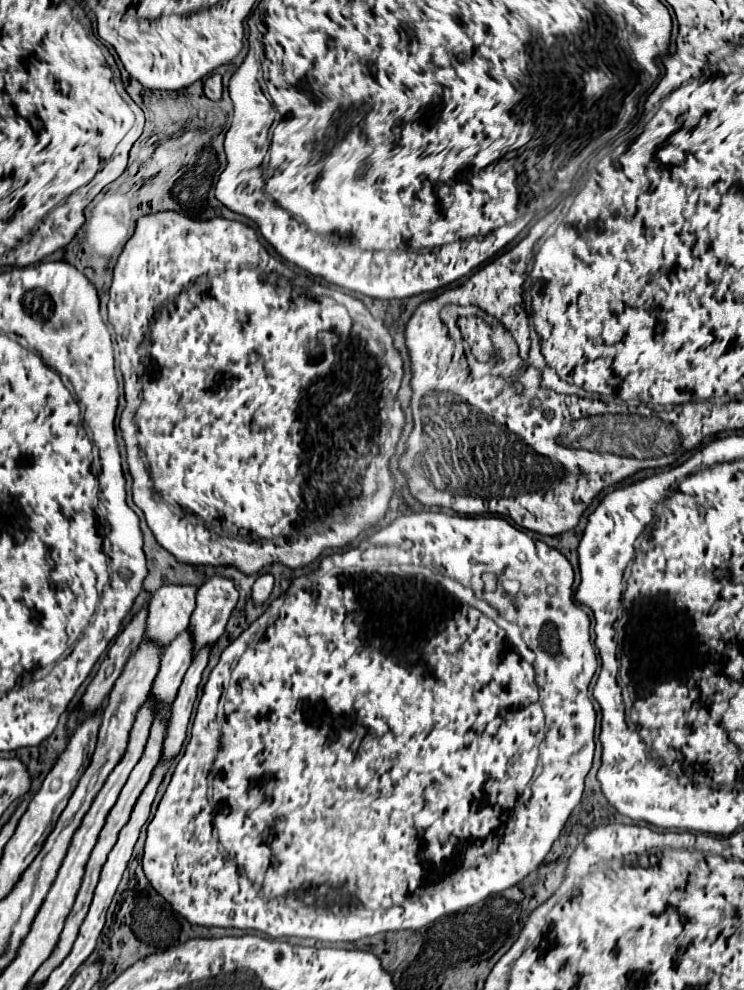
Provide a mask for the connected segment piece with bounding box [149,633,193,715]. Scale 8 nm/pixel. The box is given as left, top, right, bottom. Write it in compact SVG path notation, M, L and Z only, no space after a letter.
M181 633L163 651L159 673L157 673L157 677L153 681L153 687L149 691L149 695L159 701L157 715L161 715L161 711L173 701L173 697L177 693L177 687L181 685L183 675L191 665L191 651L193 651L193 641L191 641L189 633Z

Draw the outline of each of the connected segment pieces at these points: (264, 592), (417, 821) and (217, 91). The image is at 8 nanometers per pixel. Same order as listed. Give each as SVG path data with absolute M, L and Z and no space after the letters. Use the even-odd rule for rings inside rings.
M265 573L265 575L257 577L257 581L255 581L255 585L253 585L253 595L251 595L255 607L261 607L261 605L269 599L271 589L273 589L273 575Z
M423 511L423 513L411 513L411 515L403 515L403 517L397 517L397 519L395 519L395 521L393 521L393 523L391 523L391 525L387 525L387 527L383 527L383 529L379 529L379 531L377 531L377 533L373 533L373 535L371 535L371 537L367 537L367 539L363 539L363 543L361 543L361 545L359 545L359 547L353 547L353 549L347 549L347 551L343 551L343 553L339 553L339 555L331 555L331 557L325 557L325 559L323 559L323 561L321 561L321 565L319 565L319 569L317 569L317 571L313 571L313 573L309 573L309 575L307 575L307 577L305 577L305 579L295 579L295 581L293 581L293 583L291 583L291 587L289 587L289 589L287 589L287 593L285 593L285 597L283 597L283 605L281 605L281 611L279 611L279 613L277 613L277 615L275 615L275 613L273 613L273 611L269 611L269 613L267 613L267 615L263 615L263 617L259 617L259 619L257 619L257 621L255 621L255 623L253 623L253 625L251 625L251 627L248 627L248 628L247 628L247 629L246 629L246 630L245 630L245 631L243 631L243 633L241 633L241 635L240 635L240 636L239 636L239 637L237 637L237 639L235 639L235 641L233 641L233 643L231 643L231 645L229 645L229 647L227 647L227 649L225 649L225 651L223 651L223 655L221 655L221 657L223 657L223 659L221 659L221 663L219 663L219 665L217 665L217 667L215 667L215 669L213 669L213 671L211 671L211 675L209 675L209 679L207 679L207 683L205 683L205 689L203 689L203 695L201 695L201 701L199 701L199 707L197 707L197 715L195 715L195 721L193 721L193 729L191 729L191 739L189 739L189 743L187 743L187 747L185 747L185 753L183 753L183 757L181 757L181 759L179 759L179 763L177 763L177 767L175 767L175 773L173 773L173 779L171 779L171 781L169 781L169 785L167 785L167 791L165 791L165 795L163 795L163 799L161 799L161 803L159 803L159 807L157 807L157 811L155 811L155 817L153 817L153 821L151 821L151 823L149 823L149 827L147 827L147 841L145 841L145 855L143 855L143 869L145 869L145 875L147 875L147 879L149 879L149 883L151 883L151 887L153 887L153 889L155 889L155 891L157 891L157 893L161 893L161 895L163 895L163 897L165 897L165 899L167 899L167 901L169 901L169 903L171 903L171 905L173 905L173 911L175 911L175 913L179 913L179 915L181 915L181 917L185 917L185 919L187 919L187 921L189 921L189 923L195 923L195 925L203 925L203 927L237 927L237 929L255 929L255 931L261 931L261 933L265 933L265 935L269 935L269 937L291 937L291 935L295 935L295 937L313 937L313 939L317 939L317 941L357 941L357 939L363 939L363 937L369 937L369 935L377 935L377 933L385 933L385 931L401 931L401 929L421 929L421 927L425 927L425 925L427 925L427 923L431 923L431 921L435 921L435 919L439 919L439 917L443 917L443 915L451 915L451 913L457 913L457 911L459 911L459 909L465 909L465 907L469 907L469 905L475 905L475 903L479 903L479 901L483 901L483 899L487 899L487 897L491 897L491 895L495 895L495 893L501 893L501 891L505 891L505 889L509 889L509 887L511 887L511 885L515 885L515 883L519 883L519 881L521 881L521 879L523 879L523 877L525 877L525 875L529 875L529 873L531 873L531 871L533 871L533 869L537 869L537 865L539 865L539 863L541 863L541 861L543 861L543 859L545 859L545 855L547 855L547 853L549 853L549 849L551 849L551 845L553 845L553 841L555 841L555 839L557 839L557 837L559 837L559 833L561 833L561 829L563 829L563 825L565 825L565 821L567 821L567 819L569 819L569 815L571 815L571 811L573 811L573 809L575 809L575 807L577 807L577 803L579 803L579 801L581 801L581 793L583 793L583 779L585 779L585 775L587 775L587 773L589 773L589 769L591 769L591 761L593 761L593 751L595 751L595 741L593 741L593 729L595 729L595 711L593 711L593 704L592 704L592 702L591 702L591 700L590 700L590 697L589 697L589 694L588 694L588 689L589 689L589 685L590 685L590 683L591 683L591 680L592 680L592 678L593 678L593 675L595 675L595 669L597 669L597 656L596 656L596 652L595 652L595 649L593 649L593 645L591 645L591 642L590 642L590 619L589 619L589 617L588 617L588 615L587 615L587 613L586 613L586 612L585 612L585 611L584 611L584 610L583 610L583 609L580 609L580 608L579 608L579 607L577 607L577 605L575 605L575 601L573 601L573 579L575 579L575 573L573 573L573 567L571 567L571 563L569 563L569 561L567 561L567 559L565 559L565 557L563 557L563 555L561 555L561 553L559 553L559 551L557 551L557 549L553 549L553 547L549 547L549 545L545 545L545 543L543 543L543 541L539 541L539 539L535 539L535 537L531 537L531 535L527 535L527 533L523 533L523 531L521 531L521 529L517 529L517 527L513 527L513 525L511 525L511 523L509 523L509 521L507 521L507 519L505 519L505 517L499 517L499 515L481 515L481 517L463 517L463 515L447 515L447 513L433 513L433 511ZM483 573L495 573L495 575L501 575L501 577L507 577L507 579L517 579L517 581L519 581L519 583L521 583L521 591L519 591L519 595L515 595L515 613L517 613L517 615L515 615L515 619L513 619L513 621L515 621L515 623L511 623L511 622L509 622L509 621L507 621L507 620L506 620L506 619L503 619L503 617L501 617L501 615L499 615L499 611L497 611L497 609L495 609L495 607L491 607L491 605L489 605L489 603L487 603L487 601L485 601L485 599L481 599L481 597L483 597L483 595L485 595L485 593L483 593L483 581L481 581L481 575L483 575ZM503 630L504 630L504 631L505 631L505 633L506 633L506 638L507 638L507 639L508 639L508 640L507 640L507 641L508 641L508 642L509 642L509 644L510 644L510 646L511 646L511 647L512 647L512 649L513 649L513 650L515 650L515 651L516 651L516 652L517 652L517 653L518 653L518 654L519 654L519 655L520 655L520 657L519 657L519 655L517 655L517 653L515 653L515 651L503 651ZM537 763L541 763L541 773L539 773L539 775L537 775L537 777L533 777L533 773L535 773L535 769L537 769ZM527 785L531 785L531 797L529 797L529 799L523 799L523 793L525 793L525 787L527 787ZM511 813L517 813L517 817L515 817L515 825L513 825L513 829L511 829L511 831L509 831L509 833L505 833L505 829L503 829L503 827L505 827L505 825L507 825L507 817L509 817L509 815L511 815ZM215 823L217 823L217 839L215 839L215 841L213 841L213 843L211 843L211 839L213 839L213 827L215 827Z
M215 73L211 77L207 77L205 81L205 95L213 101L219 101L221 99L221 91L223 91L223 85L221 85L221 75Z

